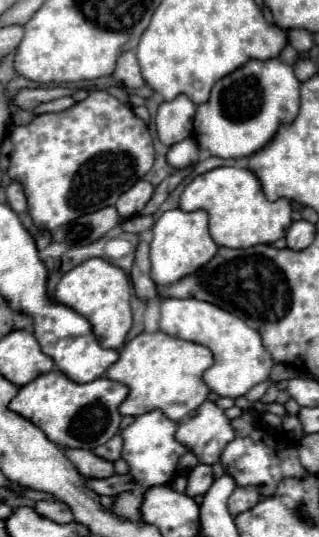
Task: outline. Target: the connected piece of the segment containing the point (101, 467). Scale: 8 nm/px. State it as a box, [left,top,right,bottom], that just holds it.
[64,449,114,479]

